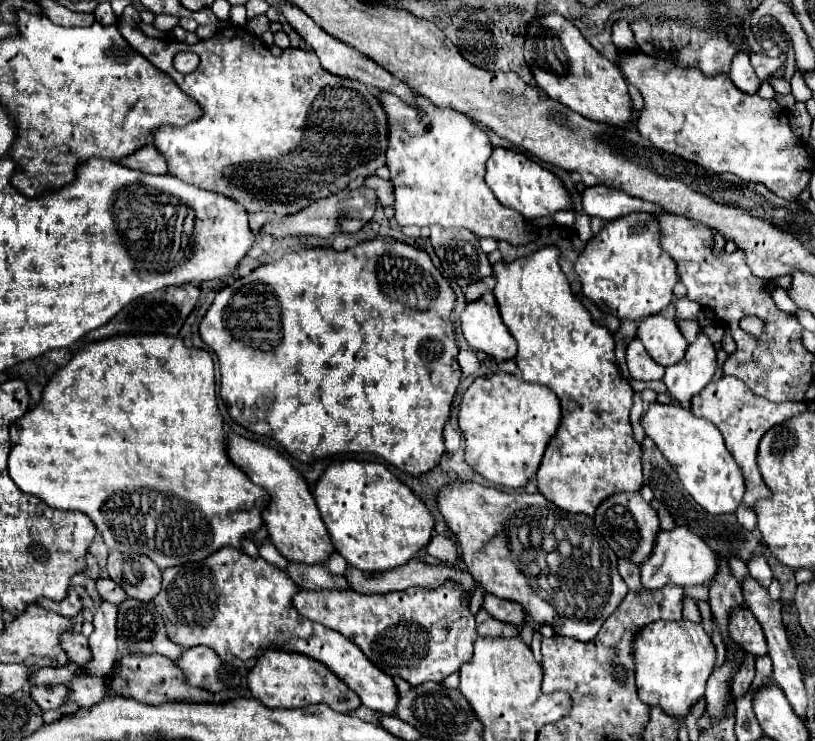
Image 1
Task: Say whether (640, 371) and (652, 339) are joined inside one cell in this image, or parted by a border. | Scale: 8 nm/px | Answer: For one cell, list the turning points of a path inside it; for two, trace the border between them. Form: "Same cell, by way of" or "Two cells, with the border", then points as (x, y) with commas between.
Two cells, with the border (637, 337), (641, 340), (641, 343), (646, 347), (648, 354), (658, 364), (660, 364), (660, 366), (665, 367)

